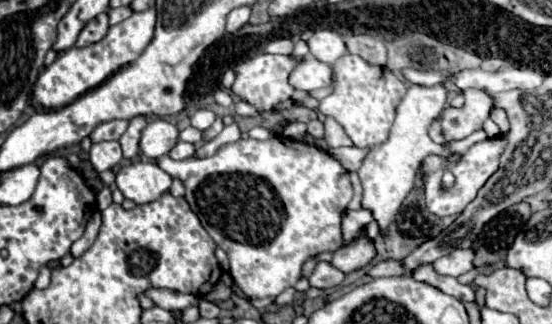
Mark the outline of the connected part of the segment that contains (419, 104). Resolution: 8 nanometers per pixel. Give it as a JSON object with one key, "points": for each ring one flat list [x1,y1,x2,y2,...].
{"points":[[437,83,433,87,411,85,397,107,397,119,391,127,389,139,369,149,369,153,365,155,363,165,359,169,359,179,363,185,363,207,373,213,381,231,385,231,385,227,393,221,403,199,413,189,419,163,429,153,443,153,443,155,451,153,451,149,445,149,443,145,437,145,429,139,429,127,443,113,445,103,447,103,447,89,443,83]]}

